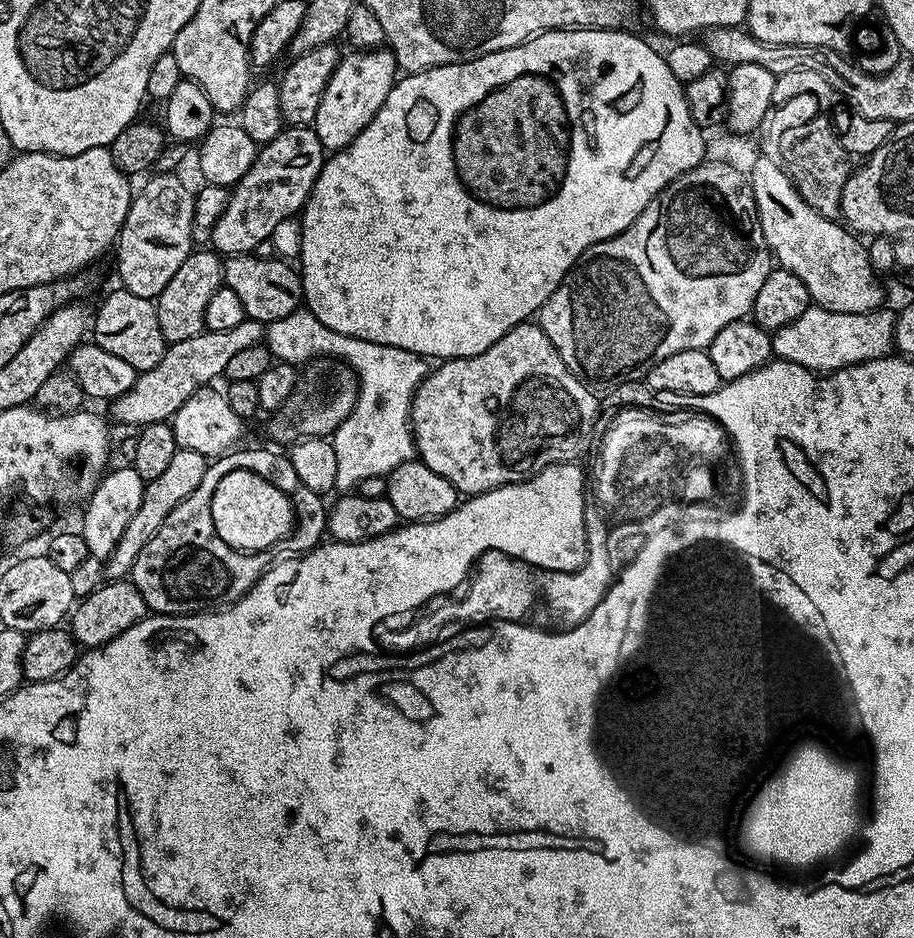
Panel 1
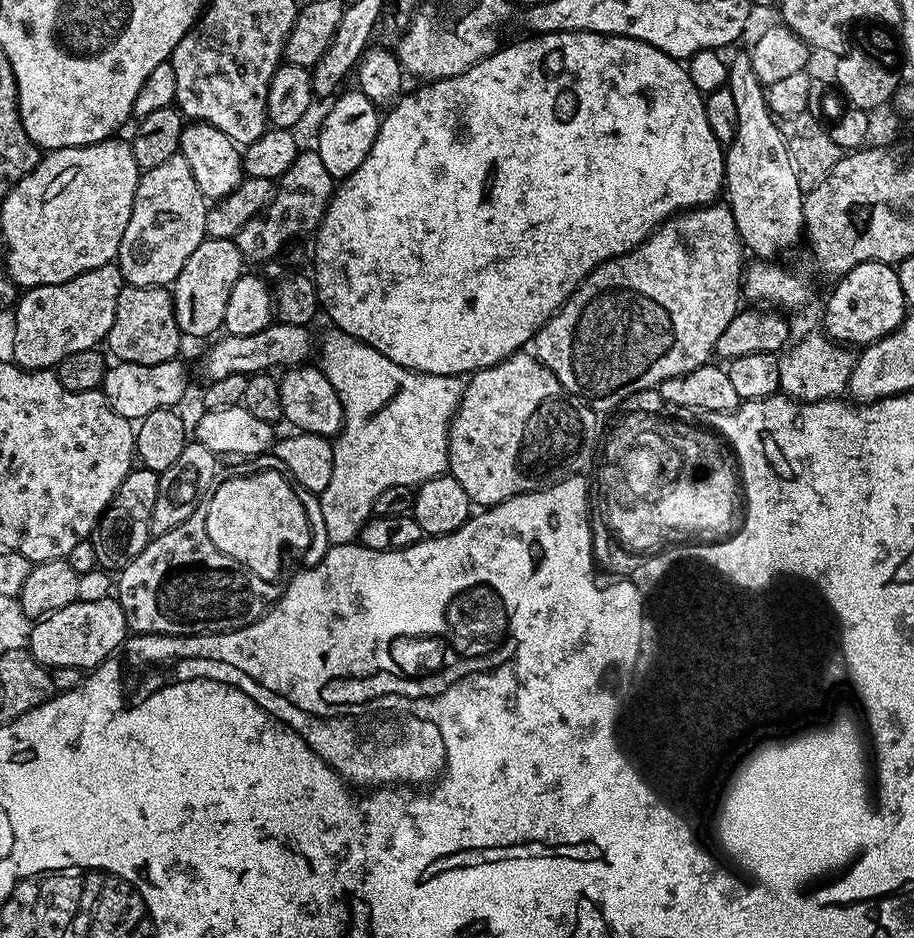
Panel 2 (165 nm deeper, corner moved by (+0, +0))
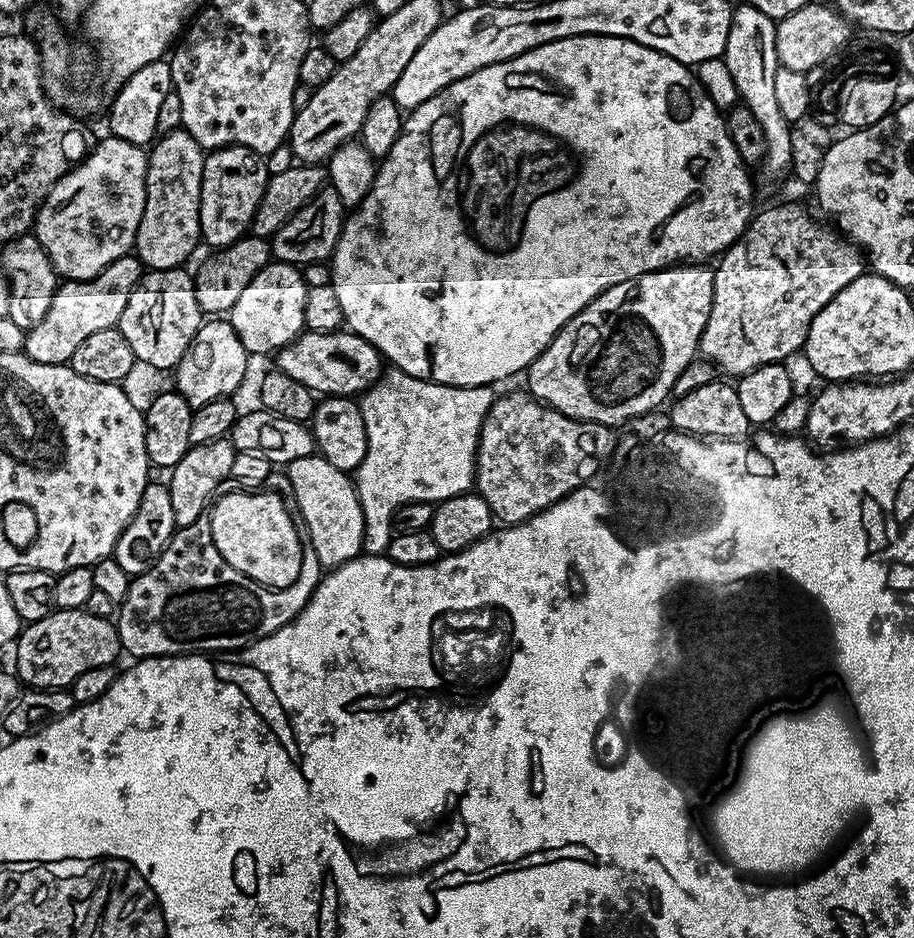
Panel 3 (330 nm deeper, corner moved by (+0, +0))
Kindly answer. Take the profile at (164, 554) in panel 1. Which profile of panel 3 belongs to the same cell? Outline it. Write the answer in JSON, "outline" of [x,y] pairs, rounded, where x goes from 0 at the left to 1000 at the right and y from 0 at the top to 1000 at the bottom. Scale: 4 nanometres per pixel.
{"outline":[[[229,547],[219,549],[208,561],[194,564],[173,599],[168,599],[168,603],[164,603],[164,608],[160,608],[155,613],[144,615],[142,629],[136,641],[129,645],[129,656],[125,664],[131,677],[132,692],[139,698],[141,695],[144,701],[199,699],[204,695],[235,697],[270,691],[279,682],[300,676],[300,672],[313,667],[332,650],[335,642],[339,642],[344,622],[352,618],[354,614],[354,607],[348,599],[348,591],[339,578],[339,565],[328,561],[325,569],[330,582],[328,611],[317,625],[302,628],[283,623],[245,597],[233,578]]]}

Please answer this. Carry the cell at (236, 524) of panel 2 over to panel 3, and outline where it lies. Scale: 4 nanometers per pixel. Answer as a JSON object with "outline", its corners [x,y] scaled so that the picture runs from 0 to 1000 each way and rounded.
{"outline":[[[287,522],[244,526],[235,532],[230,544],[233,578],[245,597],[263,611],[293,627],[311,628],[326,616],[330,603],[326,561],[302,526],[282,523]]]}

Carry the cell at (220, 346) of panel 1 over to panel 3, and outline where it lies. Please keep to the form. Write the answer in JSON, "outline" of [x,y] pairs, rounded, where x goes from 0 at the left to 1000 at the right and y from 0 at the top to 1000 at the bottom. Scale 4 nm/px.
{"outline":[[[336,352],[325,358],[319,367],[301,376],[301,391],[317,399],[317,403],[330,407],[341,418],[356,422],[393,423],[402,414],[406,414],[418,400],[418,381],[416,374],[400,360],[380,352],[348,356]]]}

